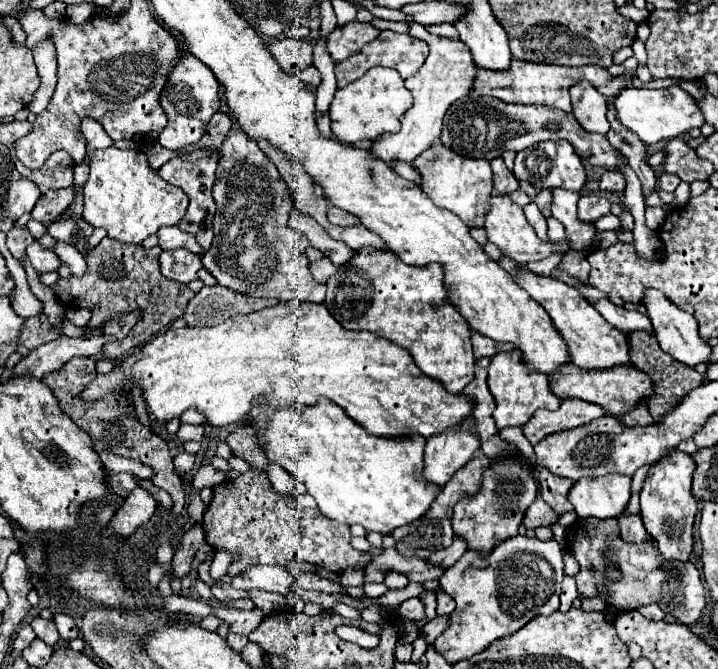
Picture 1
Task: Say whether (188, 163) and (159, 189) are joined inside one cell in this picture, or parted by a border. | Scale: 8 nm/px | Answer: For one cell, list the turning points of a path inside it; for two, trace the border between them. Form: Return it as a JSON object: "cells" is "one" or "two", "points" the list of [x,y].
{"cells":"two","points":[[159,170],[162,179],[179,187],[188,196],[189,205],[187,211],[180,223],[178,223],[178,226]]}

